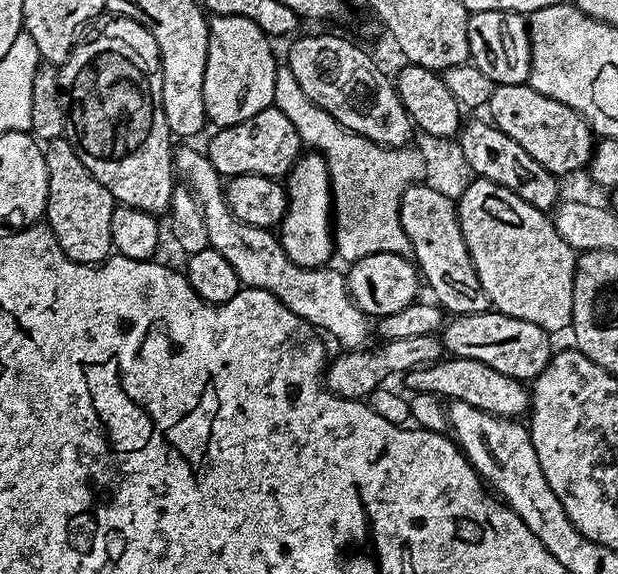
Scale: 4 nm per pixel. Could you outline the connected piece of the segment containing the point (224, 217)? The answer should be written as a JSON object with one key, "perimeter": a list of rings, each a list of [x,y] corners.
{"perimeter":[[[179,144],[174,147],[173,170],[178,181],[186,186],[197,200],[197,204],[201,208],[201,216],[205,216],[205,232],[209,232],[209,247],[215,249],[229,262],[244,287],[264,290],[277,296],[277,300],[281,300],[281,304],[285,304],[285,308],[289,308],[289,312],[301,316],[301,320],[305,320],[310,326],[315,327],[316,331],[322,332],[324,335],[332,334],[340,342],[340,347],[349,350],[360,349],[366,343],[363,341],[367,338],[367,330],[369,334],[369,318],[368,315],[361,312],[361,308],[355,306],[355,302],[349,296],[346,277],[327,266],[307,270],[303,266],[293,264],[293,260],[289,260],[289,256],[283,251],[283,243],[270,229],[245,224],[233,217],[227,203],[224,179],[217,172],[217,168],[213,168],[213,164],[209,164],[206,153],[200,147],[198,150],[197,147],[191,145],[195,144]]]}

